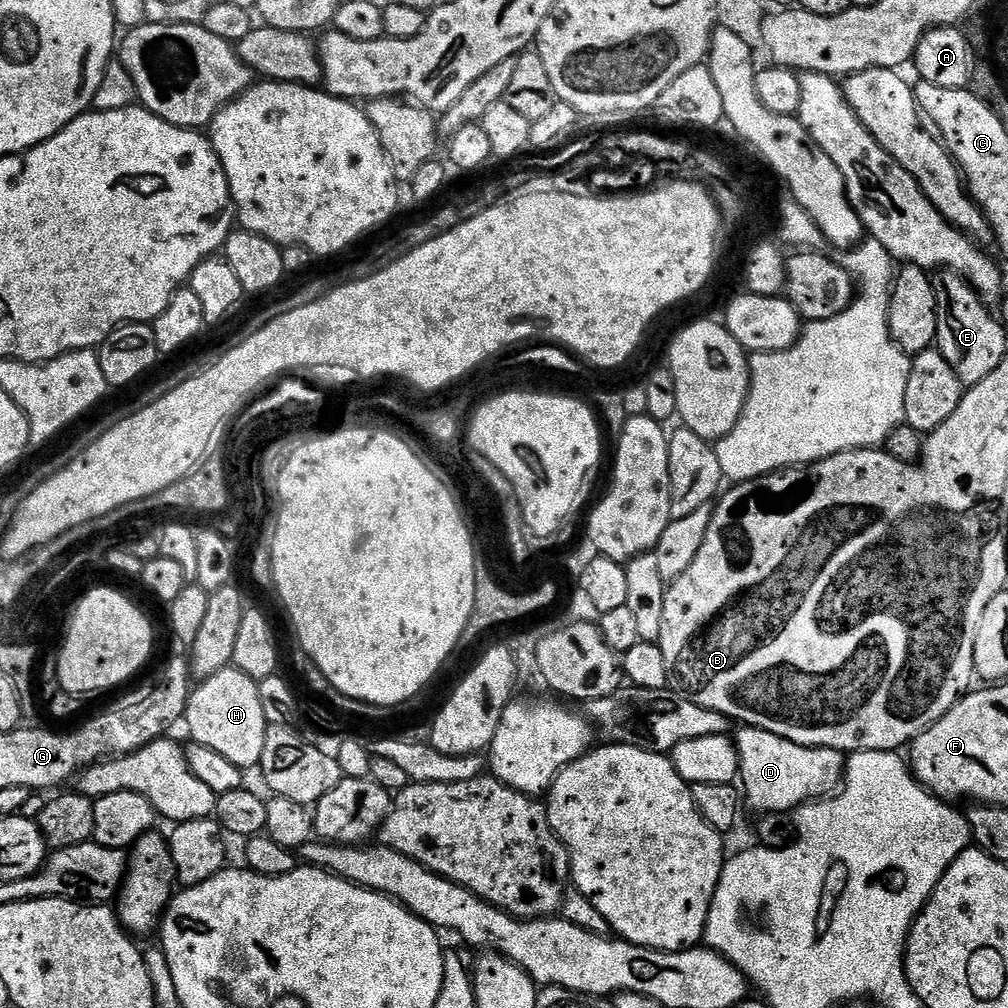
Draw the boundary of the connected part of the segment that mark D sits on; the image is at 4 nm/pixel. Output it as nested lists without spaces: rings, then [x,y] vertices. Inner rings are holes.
[[[752,726],[735,733],[734,743],[740,755],[739,783],[742,796],[756,814],[791,813],[802,804],[827,797],[841,787],[844,778],[845,753],[833,748],[807,748],[790,742],[766,728]]]

